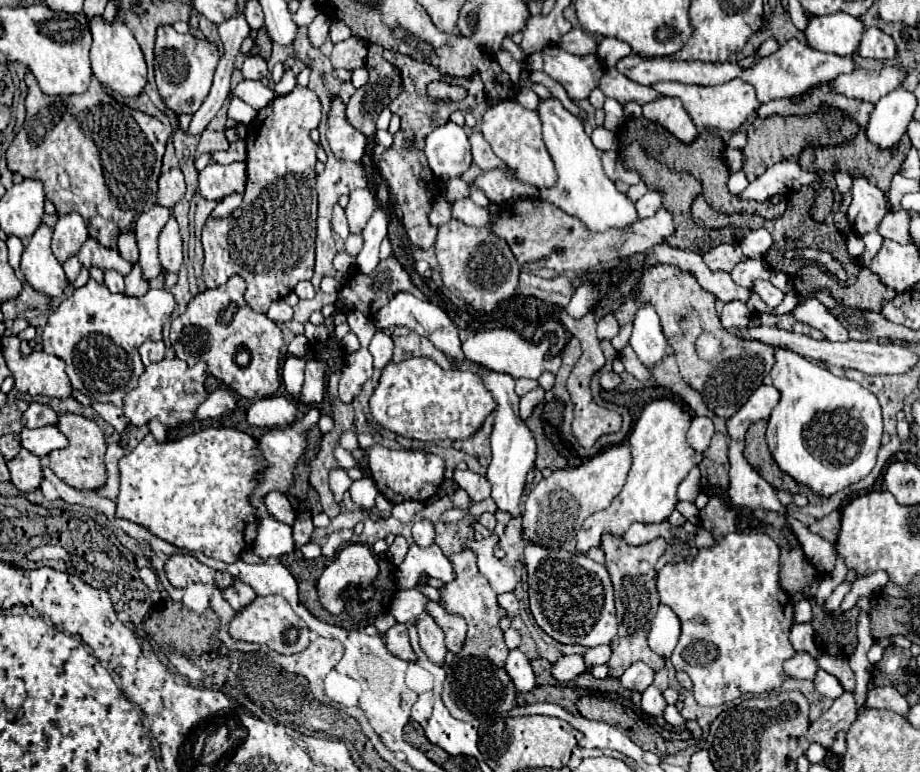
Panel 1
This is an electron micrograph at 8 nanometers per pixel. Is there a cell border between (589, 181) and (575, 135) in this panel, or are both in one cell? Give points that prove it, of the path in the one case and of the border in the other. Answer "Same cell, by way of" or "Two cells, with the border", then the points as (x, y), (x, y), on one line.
Same cell, by way of (577, 158)

